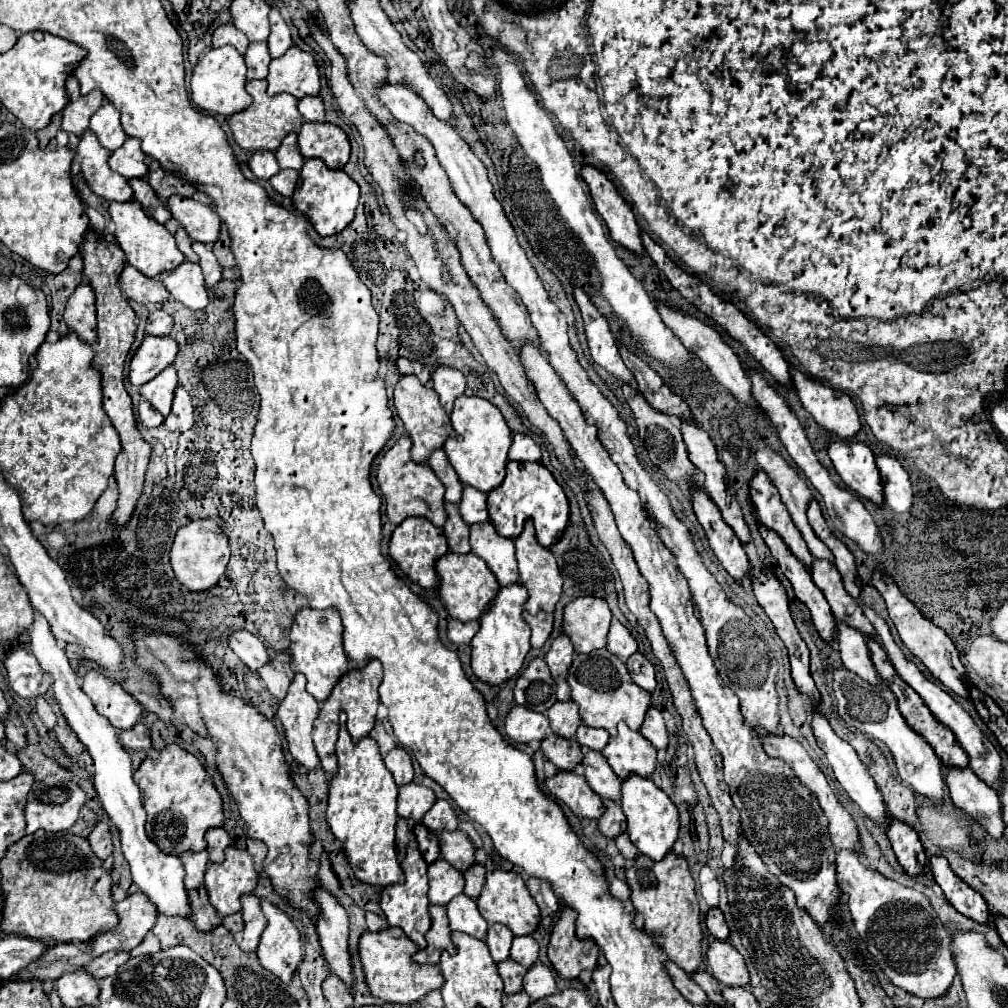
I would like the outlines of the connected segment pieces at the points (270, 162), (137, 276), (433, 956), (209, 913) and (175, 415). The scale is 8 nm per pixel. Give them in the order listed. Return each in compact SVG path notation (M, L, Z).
M259 149L251 155L249 167L255 173L255 177L259 177L259 179L271 179L279 171L273 151L263 151L263 149Z
M125 265L119 275L119 289L137 303L163 303L169 299L167 289L157 277L145 277L135 267Z
M431 905L429 907L429 915L431 915L431 929L427 931L427 947L425 949L419 949L411 959L415 963L439 963L439 957L443 951L451 951L455 949L451 945L451 939L449 939L449 921L447 921L447 913L445 913L445 907L437 907L437 905Z
M199 889L189 891L189 905L191 905L191 921L199 931L211 931L221 923L221 917L207 901L207 895Z
M179 385L175 389L173 409L165 417L165 427L171 431L187 431L193 427L193 405L189 393Z

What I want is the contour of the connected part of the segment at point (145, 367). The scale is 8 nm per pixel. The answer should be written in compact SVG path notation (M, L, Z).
M145 337L141 347L135 351L129 365L129 381L135 387L145 385L165 367L173 363L177 355L177 341L171 337Z

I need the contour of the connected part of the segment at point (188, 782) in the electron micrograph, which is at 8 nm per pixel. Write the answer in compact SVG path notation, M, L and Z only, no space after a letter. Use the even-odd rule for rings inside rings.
M165 745L139 765L133 779L141 789L143 807L147 811L147 835L159 849L179 855L183 851L203 851L207 847L211 863L223 861L223 849L231 841L227 831L219 827L223 825L223 803L215 785L207 781L207 773L195 755L179 745Z

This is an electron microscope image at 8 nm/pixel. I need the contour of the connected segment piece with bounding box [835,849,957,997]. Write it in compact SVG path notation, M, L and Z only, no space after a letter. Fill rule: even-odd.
M839 851L835 867L839 889L845 893L853 927L859 933L867 955L881 967L893 985L905 989L907 993L917 997L943 995L957 971L949 949L951 937L929 899L923 893L899 885L897 881L883 877L879 871L865 867L855 851Z

